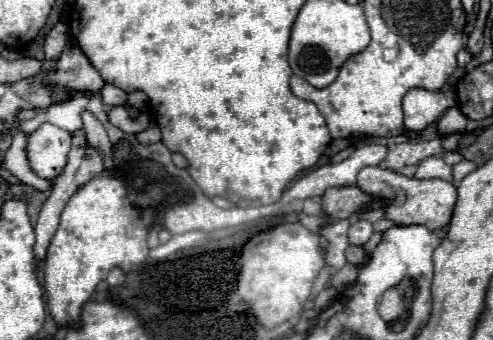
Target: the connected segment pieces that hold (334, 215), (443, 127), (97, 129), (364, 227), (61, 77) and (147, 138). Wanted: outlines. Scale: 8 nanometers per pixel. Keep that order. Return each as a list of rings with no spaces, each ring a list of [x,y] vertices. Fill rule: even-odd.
[[[345,186],[345,188],[327,188],[327,192],[321,196],[321,208],[325,216],[335,222],[341,218],[349,218],[353,212],[357,212],[361,206],[371,200],[365,192],[361,192],[357,186]]]
[[[453,106],[441,116],[441,120],[437,122],[437,128],[443,134],[455,134],[455,132],[463,132],[465,124],[467,124],[467,118],[461,114],[457,106]]]
[[[87,110],[81,112],[81,120],[83,120],[83,126],[85,126],[85,132],[87,132],[89,142],[105,152],[105,168],[107,168],[107,170],[115,168],[115,164],[113,164],[113,160],[111,160],[111,142],[109,142],[109,138],[107,138],[107,132],[105,132],[103,124],[95,118],[93,112],[87,112]]]
[[[359,220],[349,228],[349,244],[357,244],[363,246],[373,234],[373,226],[367,220]]]
[[[69,40],[57,60],[55,70],[43,78],[43,84],[45,86],[61,84],[79,92],[85,90],[99,92],[105,82],[99,76],[99,72],[93,68],[89,58],[83,54],[83,50],[73,40]]]
[[[153,124],[151,128],[147,128],[147,130],[139,132],[139,134],[137,134],[137,138],[139,138],[139,142],[143,142],[143,144],[159,142],[159,140],[161,140],[161,130],[159,130],[159,126],[157,126],[157,124]]]

